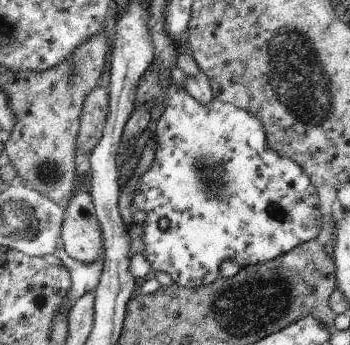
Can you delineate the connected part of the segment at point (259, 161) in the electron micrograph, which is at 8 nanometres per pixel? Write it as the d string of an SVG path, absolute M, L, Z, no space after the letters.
M171 81L166 89L166 106L156 125L157 148L152 167L139 179L138 190L131 202L132 207L146 212L146 220L142 224L144 227L145 249L143 255L150 262L151 269L164 271L172 277L174 283L183 288L197 288L200 285L210 285L216 278L220 277L220 265L231 259L238 263L240 268L255 266L264 262L271 262L273 259L287 254L294 250L296 246L309 242L310 240L320 239L320 231L324 231L324 219L322 213L322 203L319 200L319 193L310 177L303 171L294 160L279 156L268 147L266 128L262 121L256 119L250 112L237 108L235 105L222 103L216 98L210 103L201 104L194 99L184 88L174 86Z

